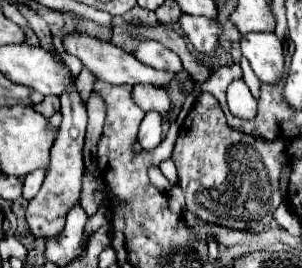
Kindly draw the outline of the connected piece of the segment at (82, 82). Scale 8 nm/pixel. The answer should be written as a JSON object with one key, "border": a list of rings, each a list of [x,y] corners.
{"border":[[[82,69],[82,73],[76,77],[76,89],[82,89],[82,103],[88,101],[90,93],[92,93],[92,83],[94,83],[94,75],[88,69]]]}

